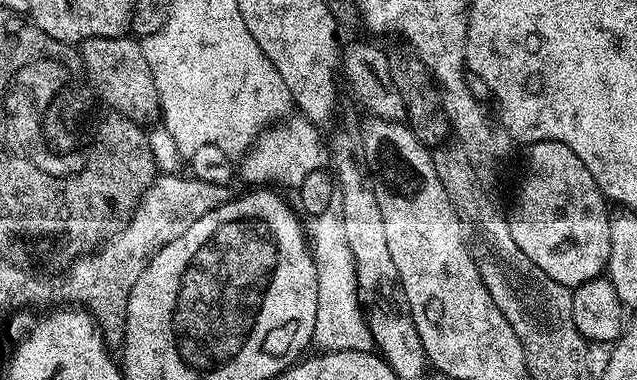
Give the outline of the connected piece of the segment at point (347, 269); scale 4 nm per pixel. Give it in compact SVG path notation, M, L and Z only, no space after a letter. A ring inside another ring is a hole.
M336 191L332 195L332 203L321 215L316 215L308 225L308 237L312 242L316 275L316 327L313 344L323 353L336 351L367 351L374 345L374 340L366 327L366 314L361 301L358 300L358 284L356 283L356 263L352 259L352 247L348 247L348 238L344 228L342 200Z

